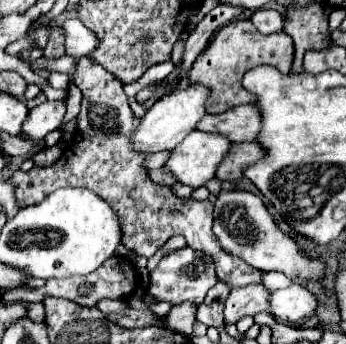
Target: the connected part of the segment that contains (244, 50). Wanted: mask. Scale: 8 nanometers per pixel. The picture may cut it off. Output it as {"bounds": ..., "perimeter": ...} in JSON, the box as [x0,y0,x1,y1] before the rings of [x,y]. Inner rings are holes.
{"bounds":[190,20,294,114],"perimeter":[[[236,20],[236,22],[226,24],[216,34],[216,38],[208,44],[206,52],[196,58],[192,72],[190,72],[190,82],[204,84],[212,90],[206,110],[208,110],[208,114],[220,114],[238,104],[250,104],[256,100],[256,94],[248,92],[242,86],[242,76],[248,70],[252,70],[256,66],[272,66],[272,68],[280,70],[282,74],[288,74],[290,66],[292,66],[292,54],[294,54],[294,46],[292,46],[292,38],[288,34],[278,32],[272,36],[264,36],[252,26],[250,20]]]}

